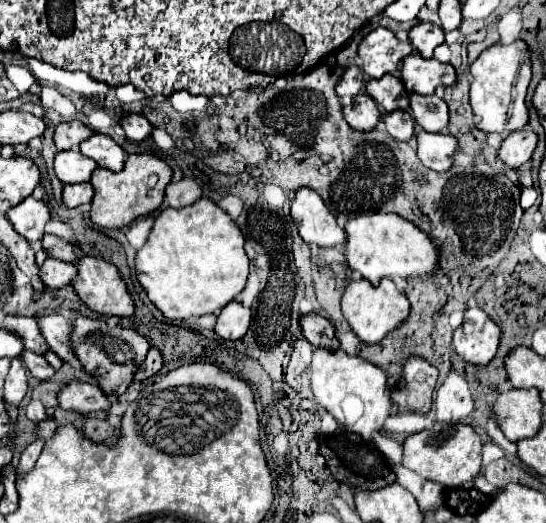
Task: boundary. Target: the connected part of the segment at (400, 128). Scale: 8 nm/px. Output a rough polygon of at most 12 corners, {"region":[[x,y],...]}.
{"region":[[409,111],[383,113],[383,123],[397,141],[415,137]]}

